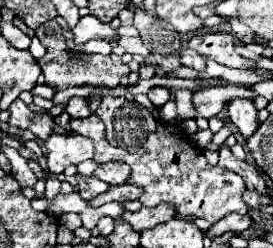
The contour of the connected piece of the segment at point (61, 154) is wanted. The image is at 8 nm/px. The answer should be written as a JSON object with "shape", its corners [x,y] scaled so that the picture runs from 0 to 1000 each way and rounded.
{"shape":[[[198,536],[176,569],[161,569],[176,593],[176,673],[190,698],[220,706],[249,665],[286,665],[315,641],[344,633],[344,585],[322,552],[293,544],[212,544]]]}

